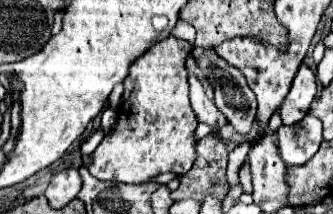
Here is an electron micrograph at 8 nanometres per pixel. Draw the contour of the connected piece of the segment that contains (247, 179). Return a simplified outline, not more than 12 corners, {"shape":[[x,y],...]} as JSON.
{"shape":[[248,157],[239,171],[239,183],[244,193],[253,192]]}

